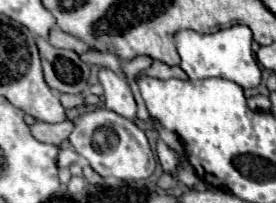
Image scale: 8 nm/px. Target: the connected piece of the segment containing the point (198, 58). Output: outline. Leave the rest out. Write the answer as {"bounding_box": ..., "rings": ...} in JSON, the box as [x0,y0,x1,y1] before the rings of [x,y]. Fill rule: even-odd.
{"bounding_box":[174,25,260,89],"rings":[[[232,25],[216,33],[198,33],[192,29],[182,29],[174,33],[174,45],[180,55],[180,67],[190,79],[224,77],[242,85],[244,89],[252,89],[260,83],[260,67],[252,51],[252,31],[246,25]]]}

